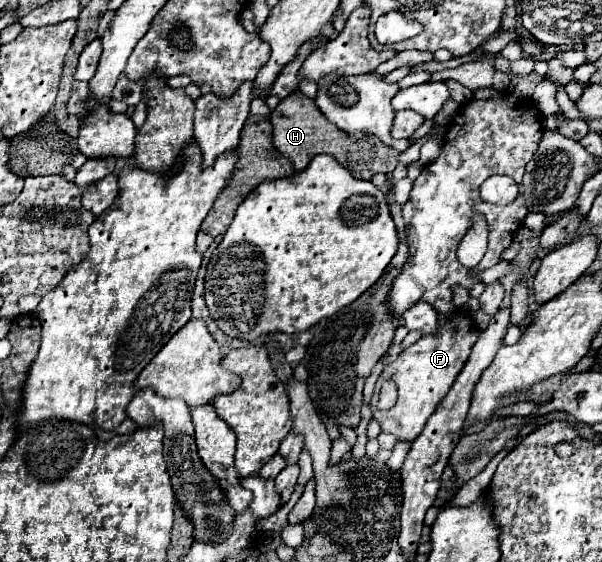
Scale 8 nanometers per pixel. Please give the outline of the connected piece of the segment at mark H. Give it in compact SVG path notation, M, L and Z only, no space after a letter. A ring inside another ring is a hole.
M290 95L278 103L278 107L270 115L272 123L272 139L274 147L292 161L296 171L306 169L306 165L312 161L312 157L326 153L332 155L344 169L348 169L358 179L370 179L374 173L390 173L398 165L396 155L398 151L384 145L378 137L370 133L344 133L336 125L332 125L322 111L318 111L314 99L308 99L306 95Z

